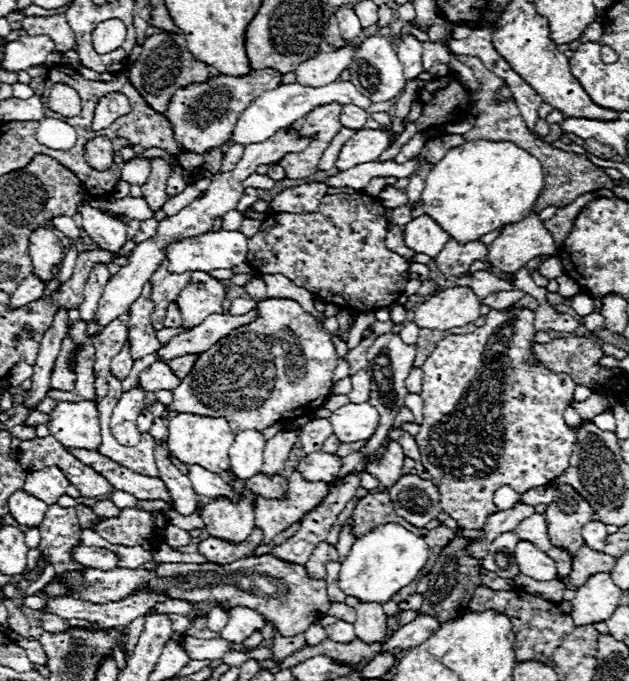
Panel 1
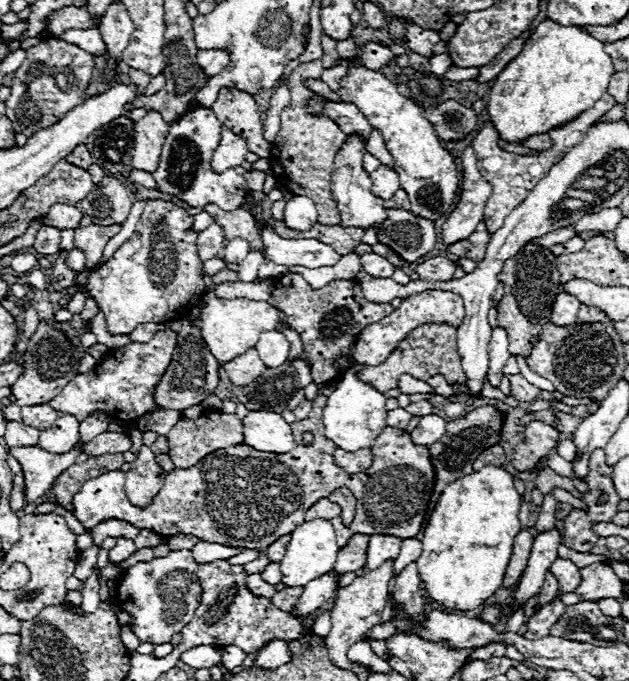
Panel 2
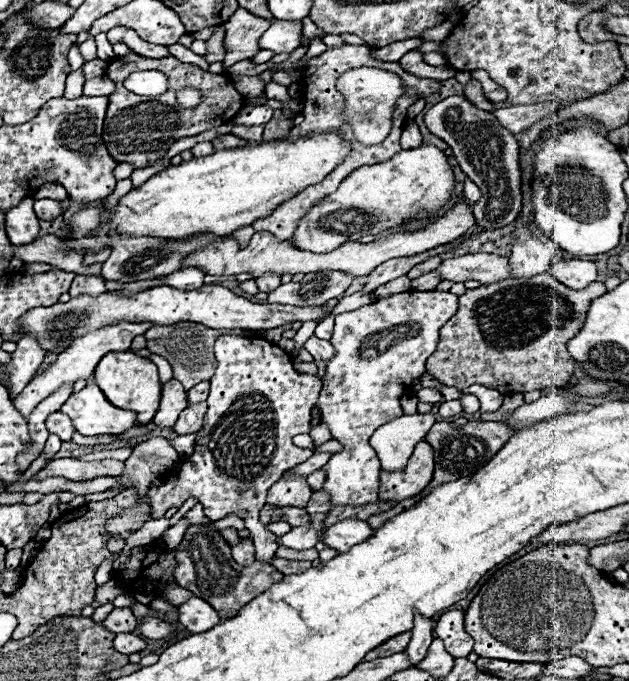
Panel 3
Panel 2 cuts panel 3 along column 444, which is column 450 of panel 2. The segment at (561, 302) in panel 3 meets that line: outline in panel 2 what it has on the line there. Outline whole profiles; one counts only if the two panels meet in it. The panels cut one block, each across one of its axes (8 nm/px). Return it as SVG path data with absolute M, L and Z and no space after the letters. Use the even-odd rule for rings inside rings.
M446 322L444 324L422 324L416 330L412 330L412 334L404 338L404 342L398 344L398 348L388 356L386 362L382 362L380 366L364 366L360 368L356 376L364 378L364 382L372 382L376 390L386 392L398 386L398 380L402 374L410 374L420 380L428 380L430 376L442 374L448 384L460 384L460 392L470 394L466 386L466 374L460 364L460 354L456 348L456 328Z

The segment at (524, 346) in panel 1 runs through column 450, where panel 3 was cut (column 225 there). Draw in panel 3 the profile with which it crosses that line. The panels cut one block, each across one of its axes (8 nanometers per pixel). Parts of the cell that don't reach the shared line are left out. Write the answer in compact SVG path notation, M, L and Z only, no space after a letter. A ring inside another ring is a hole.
M220 336L216 340L216 360L218 368L216 374L210 378L210 396L208 396L208 410L204 414L204 426L198 432L198 444L194 444L194 452L184 456L158 486L148 488L148 500L152 506L150 520L158 520L164 516L166 510L172 506L180 508L188 498L198 498L200 504L204 504L204 514L216 522L222 520L234 512L246 512L244 514L244 526L250 532L258 562L270 562L274 552L278 550L280 542L278 536L274 536L264 524L258 522L258 512L266 504L266 490L290 468L296 464L308 460L312 456L310 450L296 448L292 444L292 438L296 434L310 430L312 420L312 408L316 404L316 398L320 394L322 382L318 376L312 374L298 374L294 370L292 358L288 352L284 352L278 346L272 346L268 340L260 338L244 338L244 336Z

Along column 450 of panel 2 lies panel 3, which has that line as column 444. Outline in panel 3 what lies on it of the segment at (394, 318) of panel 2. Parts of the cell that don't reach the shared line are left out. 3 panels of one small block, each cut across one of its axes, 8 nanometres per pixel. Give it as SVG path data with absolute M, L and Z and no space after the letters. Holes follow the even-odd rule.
M408 290L402 294L392 294L388 298L378 298L368 306L336 316L334 336L330 340L332 346L336 348L336 358L332 358L332 362L326 366L326 380L318 398L322 422L330 428L334 440L338 440L344 446L344 450L336 452L324 466L326 482L322 490L332 494L334 506L346 506L346 504L358 506L378 500L380 464L376 464L376 452L368 446L368 440L374 434L374 430L380 428L384 422L390 422L392 418L404 414L400 408L400 396L408 392L414 378L426 372L426 360L436 350L438 344L438 332L444 326L444 322L448 322L456 314L456 308L458 308L458 296L450 292Z

